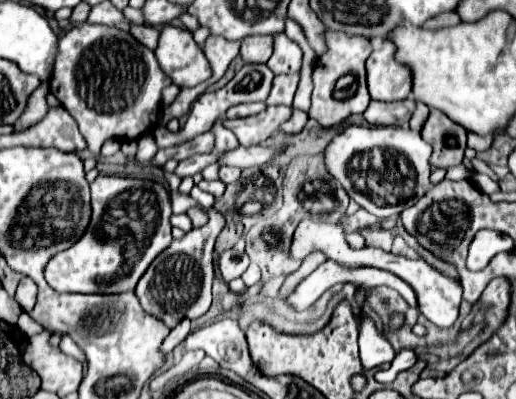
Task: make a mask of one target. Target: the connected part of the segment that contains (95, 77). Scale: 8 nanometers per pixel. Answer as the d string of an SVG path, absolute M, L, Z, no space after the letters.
M75 24L61 40L51 74L51 92L75 118L89 150L97 156L109 138L133 140L157 126L161 90L171 84L155 54L131 34L97 24Z

